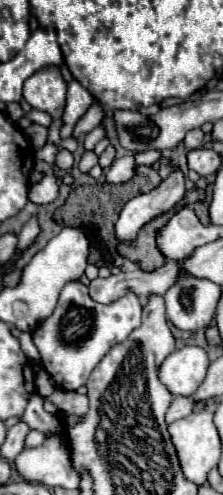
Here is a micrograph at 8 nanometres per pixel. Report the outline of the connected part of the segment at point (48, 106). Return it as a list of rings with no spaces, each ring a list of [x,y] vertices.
[[[46,66],[34,72],[24,82],[24,98],[32,108],[60,118],[66,106],[66,82],[60,70],[56,66]]]

